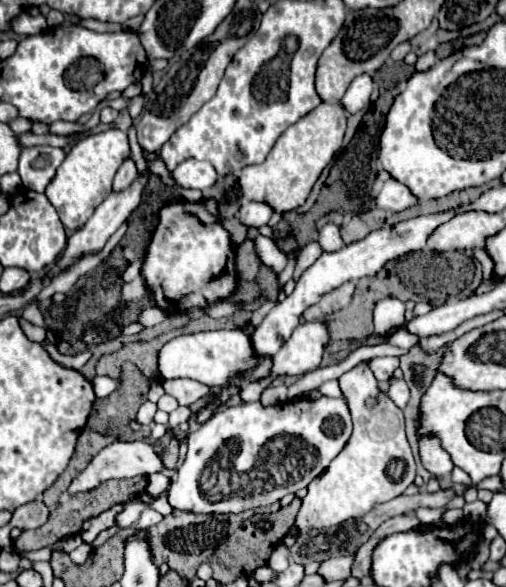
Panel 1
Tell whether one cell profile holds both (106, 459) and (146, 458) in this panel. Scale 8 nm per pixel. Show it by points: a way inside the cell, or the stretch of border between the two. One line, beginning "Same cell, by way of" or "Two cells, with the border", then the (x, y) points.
Same cell, by way of (143, 453)

